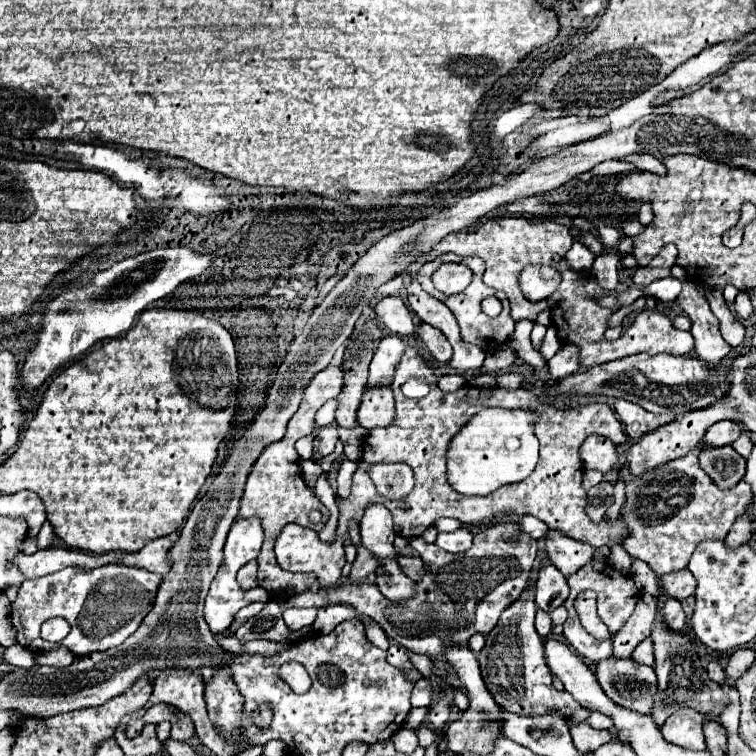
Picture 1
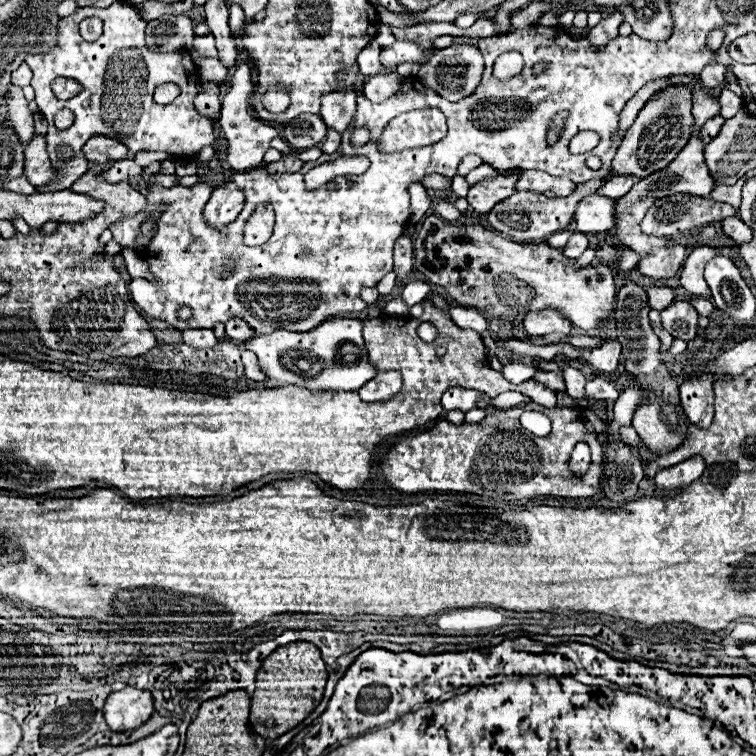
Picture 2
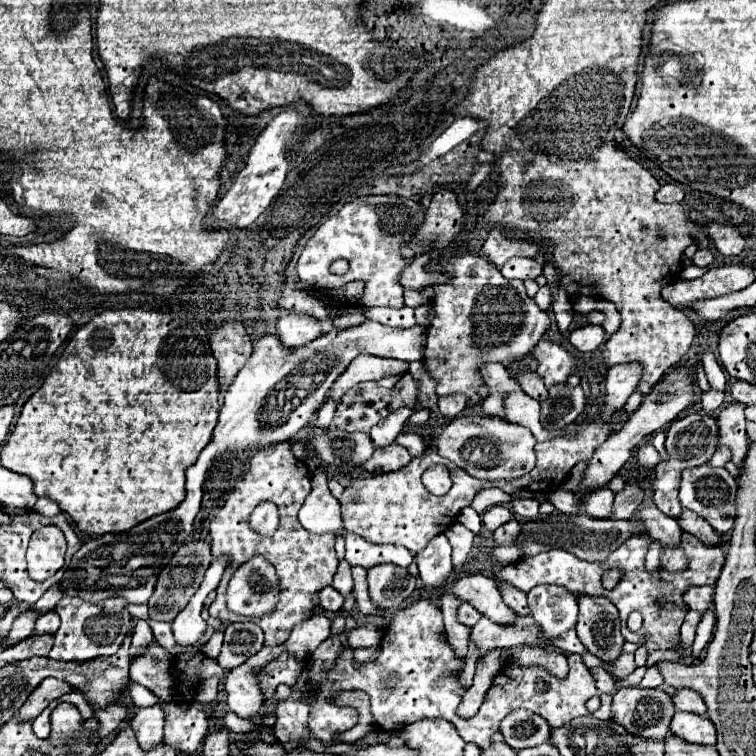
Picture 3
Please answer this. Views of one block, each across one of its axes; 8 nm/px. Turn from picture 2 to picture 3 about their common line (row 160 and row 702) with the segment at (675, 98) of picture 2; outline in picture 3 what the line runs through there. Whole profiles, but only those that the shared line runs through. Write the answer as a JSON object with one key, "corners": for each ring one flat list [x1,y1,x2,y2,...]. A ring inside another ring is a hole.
{"corners":[[622,688,614,694,612,720,624,726,632,736,646,740,664,740,670,718,674,716,670,696,658,688]]}

